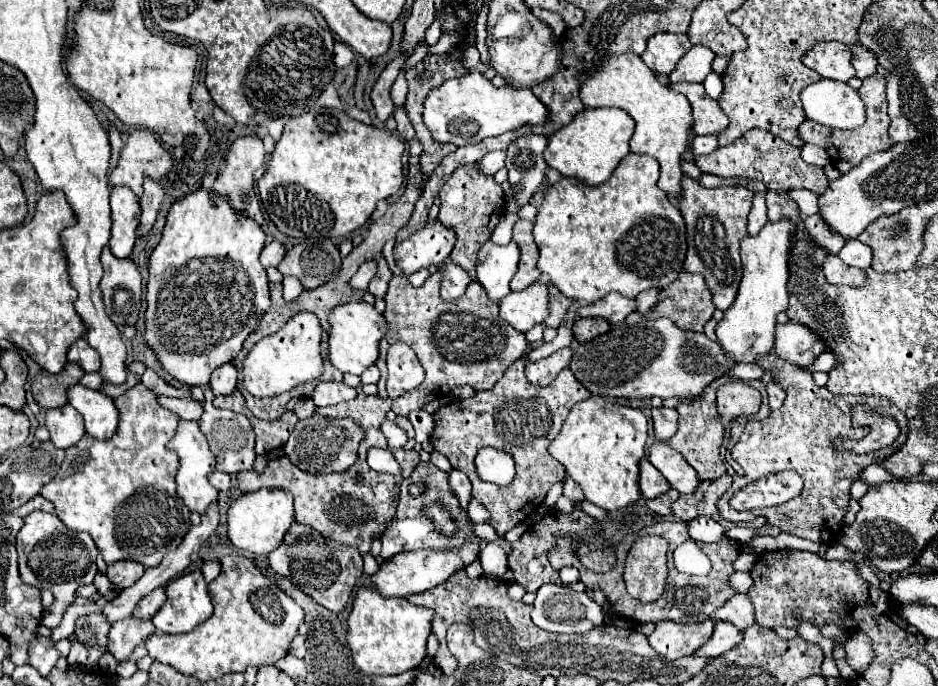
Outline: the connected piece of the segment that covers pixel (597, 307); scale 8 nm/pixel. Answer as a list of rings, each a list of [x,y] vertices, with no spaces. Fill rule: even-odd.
[[[611,292],[611,296],[605,296],[595,304],[581,306],[577,310],[577,318],[603,318],[615,326],[621,324],[627,318],[627,314],[631,314],[633,310],[635,310],[635,300],[627,300],[625,296]]]

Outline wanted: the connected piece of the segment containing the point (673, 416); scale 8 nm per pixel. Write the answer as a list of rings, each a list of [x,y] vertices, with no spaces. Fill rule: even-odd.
[[[653,408],[653,426],[655,426],[655,438],[667,442],[677,428],[677,410],[675,408]]]

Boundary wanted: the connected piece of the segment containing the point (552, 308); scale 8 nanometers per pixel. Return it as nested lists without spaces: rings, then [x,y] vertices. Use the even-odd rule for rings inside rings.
[[[549,284],[549,316],[545,318],[545,324],[557,328],[561,324],[561,320],[565,318],[569,306],[571,306],[571,300],[567,296],[563,296],[553,284]]]

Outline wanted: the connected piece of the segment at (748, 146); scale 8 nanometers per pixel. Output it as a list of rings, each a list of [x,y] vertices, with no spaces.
[[[753,128],[749,132],[745,132],[741,138],[737,138],[733,144],[723,146],[707,156],[697,156],[695,164],[699,166],[701,172],[709,172],[715,176],[743,176],[743,178],[751,178],[751,180],[761,180],[767,190],[795,190],[795,188],[807,188],[813,190],[815,194],[823,192],[829,184],[823,168],[819,166],[809,166],[807,162],[803,162],[801,158],[801,148],[795,148],[793,144],[781,140],[779,136],[761,130],[761,128]]]

